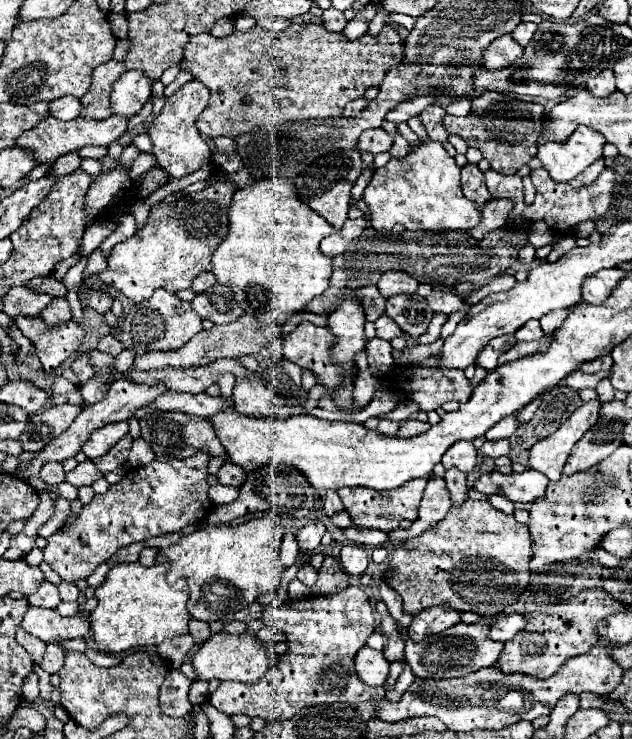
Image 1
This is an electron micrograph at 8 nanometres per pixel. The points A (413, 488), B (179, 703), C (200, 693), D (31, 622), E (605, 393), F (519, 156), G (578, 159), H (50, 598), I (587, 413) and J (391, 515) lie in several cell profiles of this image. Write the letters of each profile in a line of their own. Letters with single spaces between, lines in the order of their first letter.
A J
B
C
D
E
F
G
H
I

